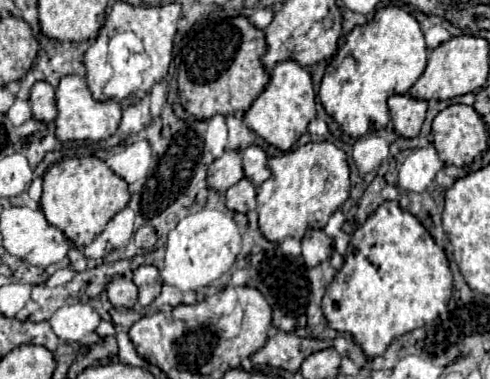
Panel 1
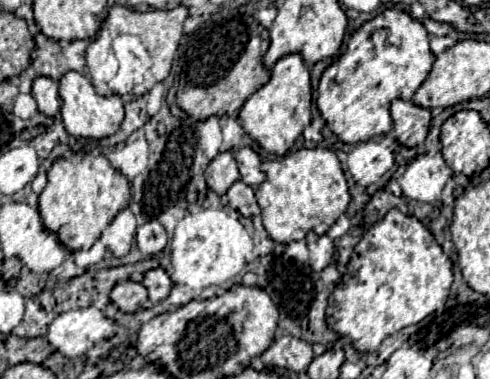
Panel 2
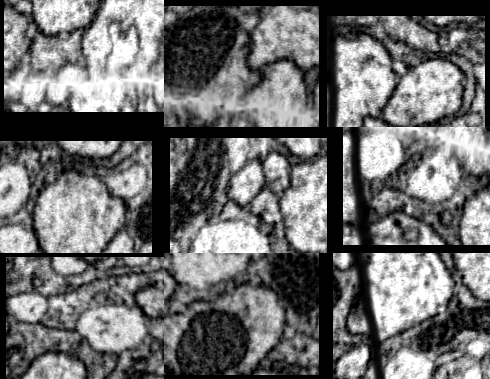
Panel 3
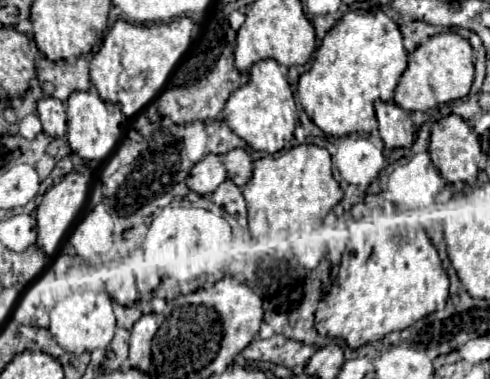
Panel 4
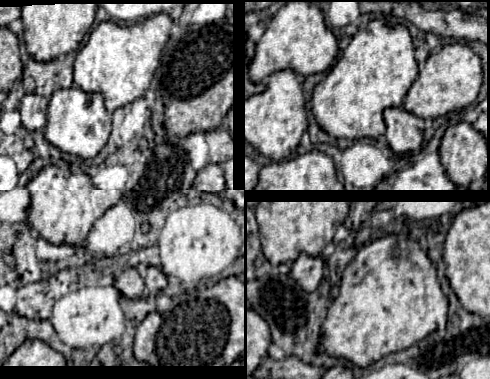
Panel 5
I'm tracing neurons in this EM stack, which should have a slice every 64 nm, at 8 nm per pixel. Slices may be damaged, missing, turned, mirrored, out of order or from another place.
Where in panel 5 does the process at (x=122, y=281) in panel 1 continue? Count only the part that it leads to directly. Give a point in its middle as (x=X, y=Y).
(x=130, y=283)

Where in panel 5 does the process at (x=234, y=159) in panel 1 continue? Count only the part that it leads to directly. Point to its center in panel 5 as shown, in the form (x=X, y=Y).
(x=211, y=184)

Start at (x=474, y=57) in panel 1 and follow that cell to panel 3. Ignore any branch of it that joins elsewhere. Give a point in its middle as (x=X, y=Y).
(x=433, y=90)

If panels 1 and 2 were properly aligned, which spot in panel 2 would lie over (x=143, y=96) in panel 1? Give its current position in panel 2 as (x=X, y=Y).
(x=144, y=92)

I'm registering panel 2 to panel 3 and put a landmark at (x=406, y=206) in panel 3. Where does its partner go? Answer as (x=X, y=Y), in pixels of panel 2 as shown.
(x=400, y=210)

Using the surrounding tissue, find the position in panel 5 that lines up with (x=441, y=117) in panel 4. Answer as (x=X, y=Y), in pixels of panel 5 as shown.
(x=451, y=120)

